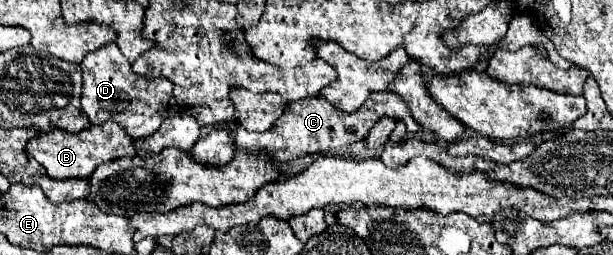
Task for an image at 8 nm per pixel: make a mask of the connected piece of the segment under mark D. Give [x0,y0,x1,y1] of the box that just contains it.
[81,42,177,138]

